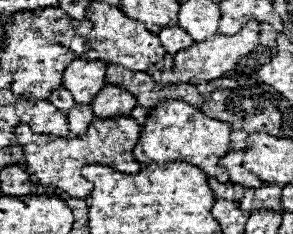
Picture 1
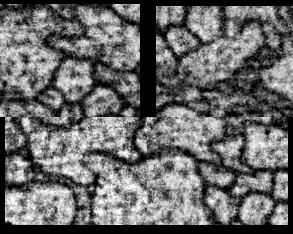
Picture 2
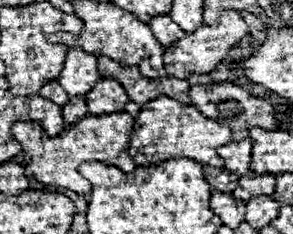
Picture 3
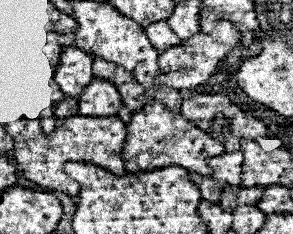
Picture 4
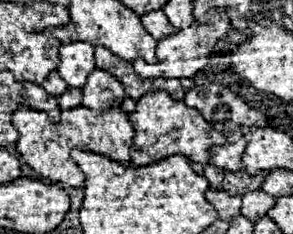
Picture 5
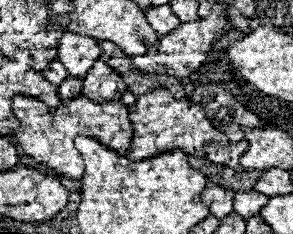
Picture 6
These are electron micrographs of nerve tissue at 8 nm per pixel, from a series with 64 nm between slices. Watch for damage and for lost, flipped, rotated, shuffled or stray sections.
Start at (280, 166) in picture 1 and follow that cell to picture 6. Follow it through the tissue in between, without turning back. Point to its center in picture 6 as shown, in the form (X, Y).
(271, 147)

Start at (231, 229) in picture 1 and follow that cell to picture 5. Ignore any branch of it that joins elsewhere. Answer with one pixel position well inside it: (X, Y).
(227, 206)

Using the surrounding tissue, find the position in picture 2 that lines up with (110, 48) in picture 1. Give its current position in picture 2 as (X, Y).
(103, 51)

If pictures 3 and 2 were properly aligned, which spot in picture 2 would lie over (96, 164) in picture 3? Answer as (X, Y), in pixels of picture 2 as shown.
(99, 154)

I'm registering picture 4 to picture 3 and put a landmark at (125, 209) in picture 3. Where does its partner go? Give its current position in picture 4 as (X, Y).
(114, 216)

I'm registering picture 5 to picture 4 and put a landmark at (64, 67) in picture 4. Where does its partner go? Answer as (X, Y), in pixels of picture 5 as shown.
(68, 64)

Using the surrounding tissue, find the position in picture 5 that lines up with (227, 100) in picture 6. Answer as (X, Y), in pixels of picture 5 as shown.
(223, 98)

